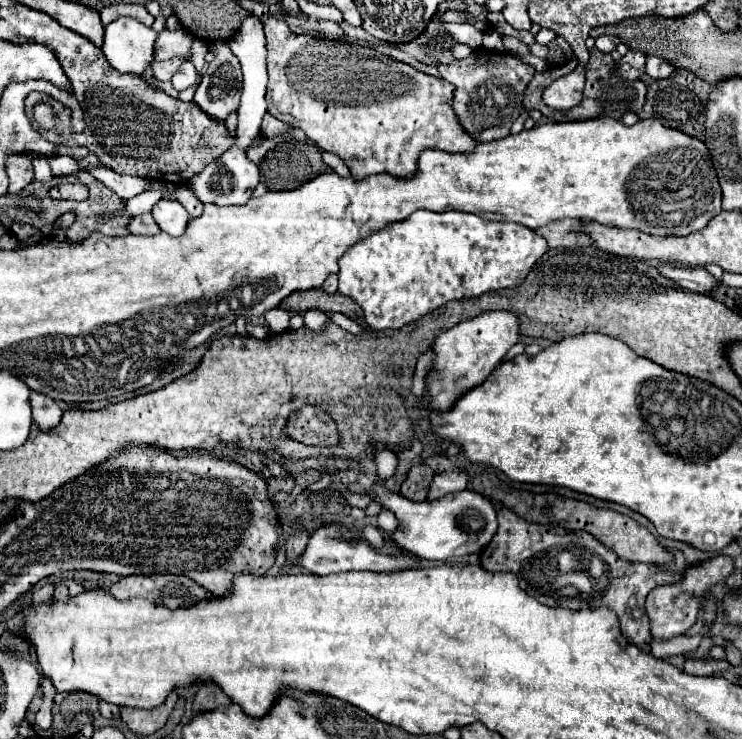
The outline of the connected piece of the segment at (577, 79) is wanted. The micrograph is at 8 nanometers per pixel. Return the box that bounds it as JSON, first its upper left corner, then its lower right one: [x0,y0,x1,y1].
[543,73,585,111]

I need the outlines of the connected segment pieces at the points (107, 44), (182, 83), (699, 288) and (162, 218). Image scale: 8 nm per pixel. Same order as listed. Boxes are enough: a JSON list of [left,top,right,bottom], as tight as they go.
[[101,17,157,73],[173,65,199,91],[657,265,721,293],[153,199,189,237]]

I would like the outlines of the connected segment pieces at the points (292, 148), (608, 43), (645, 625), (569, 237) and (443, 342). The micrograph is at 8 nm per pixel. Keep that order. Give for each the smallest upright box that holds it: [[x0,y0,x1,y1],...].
[[259,141,332,191],[597,35,621,53],[577,531,679,651],[535,219,591,249],[427,311,519,411]]

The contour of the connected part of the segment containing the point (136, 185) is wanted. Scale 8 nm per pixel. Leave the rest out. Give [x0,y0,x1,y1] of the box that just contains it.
[87,165,149,199]

